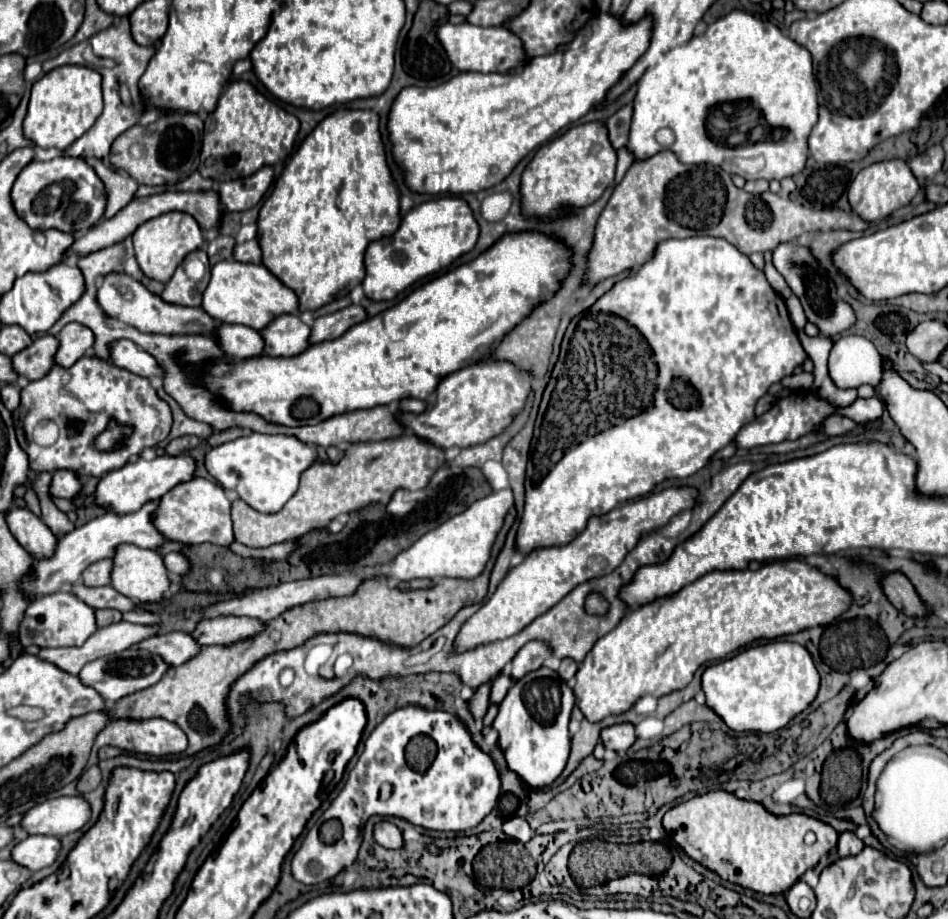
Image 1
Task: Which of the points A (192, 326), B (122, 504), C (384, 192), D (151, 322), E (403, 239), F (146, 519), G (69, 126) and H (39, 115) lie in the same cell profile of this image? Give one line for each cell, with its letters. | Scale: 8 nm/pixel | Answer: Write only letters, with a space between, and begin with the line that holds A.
A D
B
C
E
F
G H

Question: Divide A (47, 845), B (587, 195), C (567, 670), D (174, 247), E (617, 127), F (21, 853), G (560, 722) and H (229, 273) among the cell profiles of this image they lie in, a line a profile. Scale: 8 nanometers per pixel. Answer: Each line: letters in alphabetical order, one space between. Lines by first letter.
A F
B
C
D
E
G
H

